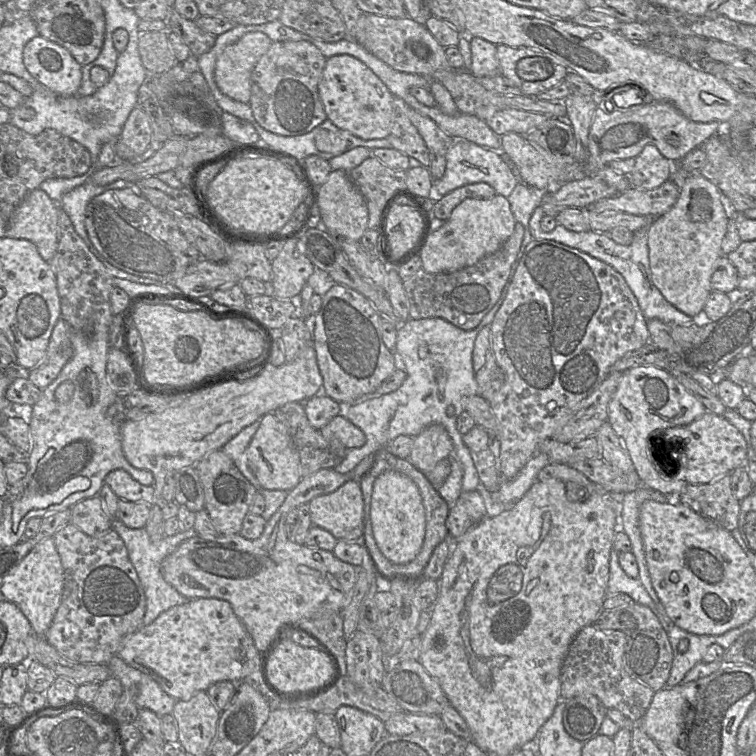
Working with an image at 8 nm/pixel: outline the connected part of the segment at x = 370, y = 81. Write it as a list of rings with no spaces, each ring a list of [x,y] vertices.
[[[347,54],[327,58],[318,94],[327,118],[337,127],[364,140],[387,138],[391,133],[394,95],[359,59]]]

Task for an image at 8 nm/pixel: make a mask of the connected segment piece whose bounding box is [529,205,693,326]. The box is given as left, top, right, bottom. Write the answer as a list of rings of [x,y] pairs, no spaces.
[[[542,205],[538,206],[531,215],[529,220],[529,230],[534,239],[560,242],[578,249],[613,267],[625,279],[647,320],[658,319],[665,323],[673,323],[680,326],[693,323],[692,317],[682,313],[671,305],[652,283],[650,279],[646,230],[640,230],[634,233],[633,242],[630,245],[625,246],[616,243],[603,233],[592,230],[586,232],[570,231],[559,224],[557,224],[555,229],[551,232],[544,232],[540,226],[541,219],[544,216],[546,216],[546,214]]]

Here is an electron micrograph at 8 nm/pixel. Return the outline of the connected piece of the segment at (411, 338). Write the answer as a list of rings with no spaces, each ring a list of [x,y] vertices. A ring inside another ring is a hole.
[[[510,271],[509,277],[503,287],[501,296],[493,308],[483,317],[480,324],[470,331],[462,330],[450,322],[442,318],[424,318],[424,319],[408,319],[404,324],[397,325],[397,341],[395,352],[401,357],[407,377],[401,387],[394,392],[384,394],[377,398],[368,399],[354,404],[340,404],[340,416],[347,418],[354,425],[360,428],[365,436],[366,443],[360,448],[348,448],[343,460],[334,468],[334,470],[341,474],[348,474],[352,472],[360,462],[369,455],[375,455],[380,450],[385,449],[396,437],[399,435],[408,435],[415,437],[420,434],[425,428],[432,424],[441,424],[448,431],[452,438],[454,456],[463,469],[462,490],[474,491],[479,490],[486,504],[487,517],[496,517],[505,511],[505,508],[500,502],[491,502],[490,494],[483,489],[480,484],[480,479],[471,457],[471,450],[464,444],[463,435],[457,430],[457,418],[465,411],[466,401],[469,397],[478,395],[478,384],[475,378],[472,353],[474,343],[479,332],[489,325],[499,308],[501,307],[508,289],[511,285],[514,271]]]

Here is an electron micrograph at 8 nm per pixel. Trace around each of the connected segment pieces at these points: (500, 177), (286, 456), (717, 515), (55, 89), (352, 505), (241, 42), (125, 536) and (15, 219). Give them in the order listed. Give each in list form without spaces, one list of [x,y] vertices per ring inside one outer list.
[[[454,140],[446,154],[446,169],[444,175],[438,180],[433,180],[433,187],[429,199],[438,201],[452,190],[473,183],[487,183],[496,194],[508,197],[520,181],[513,174],[511,161],[500,153],[479,146],[471,141]]]
[[[273,413],[259,419],[260,425],[246,449],[248,466],[259,481],[261,488],[291,491],[304,477],[297,448],[287,427]]]
[[[725,475],[709,484],[688,484],[678,501],[731,532],[738,525],[740,501],[733,496],[730,482],[730,475]]]
[[[38,35],[24,46],[23,63],[51,92],[63,97],[77,96],[82,65],[64,47]]]
[[[349,480],[336,491],[315,497],[309,503],[311,521],[338,540],[362,542],[364,535],[364,498],[359,481]]]
[[[249,32],[225,47],[215,62],[214,80],[219,90],[235,101],[248,103],[253,69],[272,43],[262,32]]]
[[[116,518],[112,519],[112,530],[117,532],[124,541],[129,559],[133,564],[144,589],[146,611],[143,618],[143,625],[152,623],[160,614],[168,609],[191,600],[180,594],[174,587],[166,582],[161,572],[161,564],[168,555],[172,554],[178,548],[179,545],[197,535],[197,532],[194,529],[180,532],[173,536],[165,536],[160,541],[152,541],[145,528],[130,528]]]
[[[39,188],[31,190],[14,210],[5,236],[31,241],[41,257],[50,262],[58,246],[58,216],[58,203]]]

